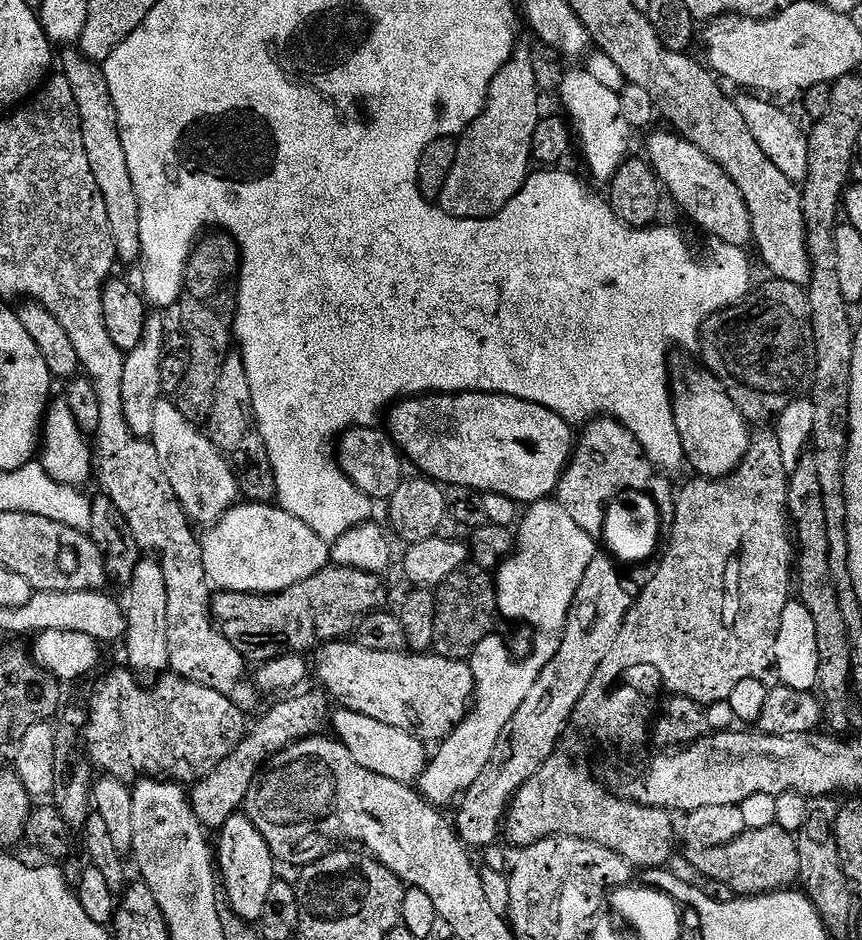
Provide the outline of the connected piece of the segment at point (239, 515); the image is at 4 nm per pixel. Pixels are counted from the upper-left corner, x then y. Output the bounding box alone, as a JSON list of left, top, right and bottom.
[200,503,330,594]

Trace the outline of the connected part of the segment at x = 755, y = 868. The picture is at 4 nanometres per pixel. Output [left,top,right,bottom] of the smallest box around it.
[687,823,800,898]

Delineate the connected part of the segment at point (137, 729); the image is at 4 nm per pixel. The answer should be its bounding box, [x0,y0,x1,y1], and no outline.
[84,667,246,786]

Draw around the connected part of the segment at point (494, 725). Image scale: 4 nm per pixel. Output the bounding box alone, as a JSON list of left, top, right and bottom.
[416,499,598,806]

